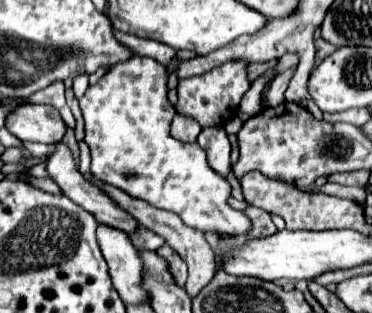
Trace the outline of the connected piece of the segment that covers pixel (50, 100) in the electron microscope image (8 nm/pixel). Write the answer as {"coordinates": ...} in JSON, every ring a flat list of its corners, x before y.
{"coordinates":[[56,82,56,84,52,84,52,86,48,86,48,88,44,88,44,90,36,92,36,94,32,94,32,96,26,98,24,102,28,102,28,104,38,102,38,104,50,104,50,106,54,106,54,108,62,114,66,126,74,130,76,120,74,120,74,116,72,116,68,104,66,104,66,100,64,100,64,84,62,84,62,82]]}

